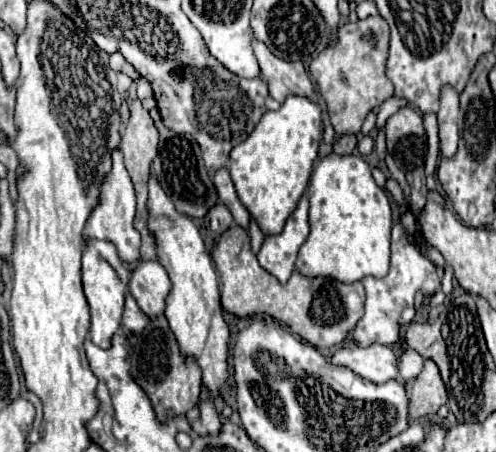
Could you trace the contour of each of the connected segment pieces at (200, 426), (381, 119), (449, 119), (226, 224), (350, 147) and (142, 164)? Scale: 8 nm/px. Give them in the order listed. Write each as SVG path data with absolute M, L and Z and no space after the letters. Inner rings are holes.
M205 399L199 403L199 419L193 423L193 429L199 435L217 435L221 429L219 413L211 399Z
M391 97L391 99L387 99L387 101L381 105L379 113L377 113L377 127L383 127L385 121L387 121L395 111L399 111L399 109L405 107L405 105L409 105L407 99L399 99L399 97Z
M443 85L441 107L437 111L439 119L439 145L443 157L453 157L457 151L457 113L459 113L459 93L451 85Z
M215 205L209 211L209 221L211 221L211 231L221 235L221 233L225 233L231 227L233 217L231 217L231 213L229 213L229 209L225 205Z
M343 135L333 143L333 151L339 155L351 155L357 147L357 137L355 135Z
M133 99L129 103L129 121L125 125L125 131L123 131L123 141L121 141L121 151L123 151L123 157L125 157L125 167L131 175L131 181L135 185L135 193L137 193L137 217L135 217L135 227L141 231L141 259L143 261L153 261L157 259L155 255L155 245L153 245L153 239L151 239L151 233L147 231L147 179L149 179L149 171L151 171L151 163L153 159L157 157L157 143L159 143L159 133L153 125L153 119L149 115L147 109L143 109L141 101L139 99Z

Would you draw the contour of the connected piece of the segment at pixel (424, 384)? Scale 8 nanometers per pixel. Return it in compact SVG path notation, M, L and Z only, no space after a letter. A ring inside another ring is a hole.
M425 359L423 371L419 373L419 379L415 379L413 389L409 393L409 419L411 421L425 419L437 413L437 409L445 403L447 403L447 391L439 367L435 365L435 361Z

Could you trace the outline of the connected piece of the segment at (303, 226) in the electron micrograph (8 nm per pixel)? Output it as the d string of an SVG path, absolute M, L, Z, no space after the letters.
M307 195L299 199L297 209L287 219L285 227L277 235L265 235L261 249L259 249L259 265L267 269L271 275L275 275L281 283L285 283L295 269L297 251L303 245L303 241L309 235L309 223L307 223Z

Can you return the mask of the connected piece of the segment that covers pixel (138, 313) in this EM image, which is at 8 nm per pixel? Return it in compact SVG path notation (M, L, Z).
M127 295L125 297L125 311L123 311L123 321L121 321L121 329L125 335L131 333L141 333L145 329L145 325L149 323L149 317L139 309L137 301Z

